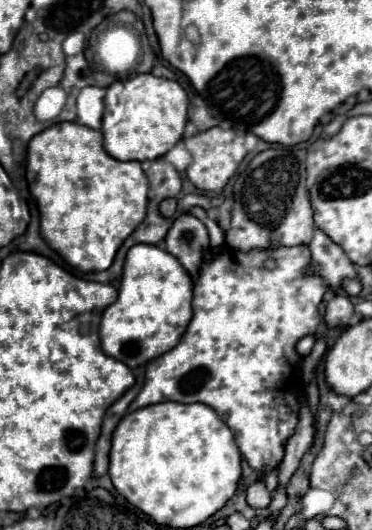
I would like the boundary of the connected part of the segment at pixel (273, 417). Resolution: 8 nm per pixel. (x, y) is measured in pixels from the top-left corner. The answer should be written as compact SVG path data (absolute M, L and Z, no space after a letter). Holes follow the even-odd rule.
M224 247L222 251L230 253L220 253L214 261L204 263L200 269L192 301L194 317L188 323L186 333L174 349L148 363L144 387L130 403L128 411L132 413L144 405L162 401L210 405L234 433L238 449L248 465L258 473L270 473L276 465L280 465L284 445L296 427L296 393L300 391L288 387L288 381L300 381L302 357L294 347L304 335L316 331L320 323L318 305L326 293L326 285L314 269L308 267L308 247L278 247L248 253ZM266 259L274 259L276 267L266 269Z

